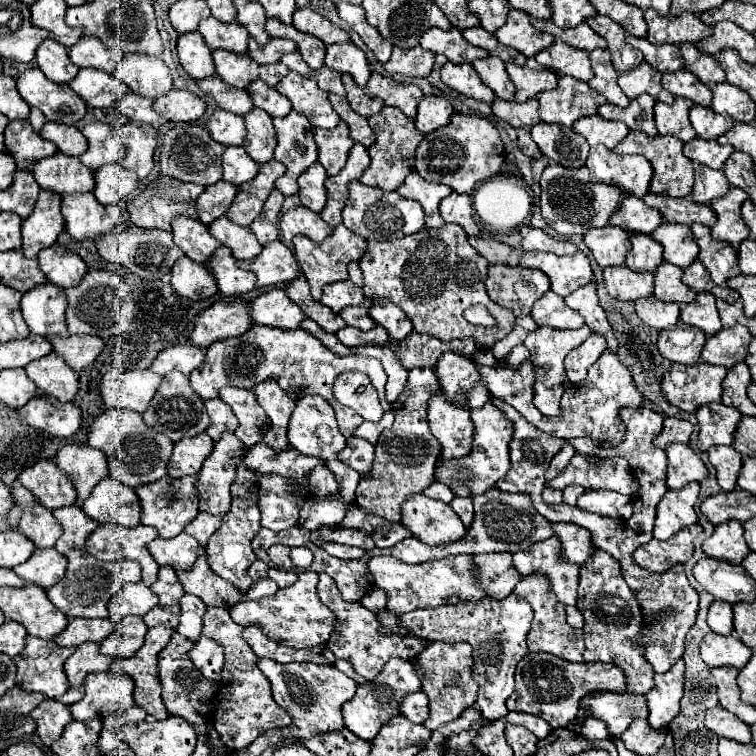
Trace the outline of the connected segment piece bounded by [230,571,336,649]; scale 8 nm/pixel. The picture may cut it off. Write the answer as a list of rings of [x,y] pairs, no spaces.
[[[302,571],[298,575],[298,581],[286,589],[278,589],[270,599],[258,599],[250,603],[238,603],[230,609],[232,621],[242,627],[260,627],[266,637],[270,637],[276,643],[288,645],[288,647],[316,647],[324,645],[330,639],[330,633],[334,631],[336,617],[332,611],[328,611],[326,605],[318,599],[316,593],[318,575],[312,571]]]

